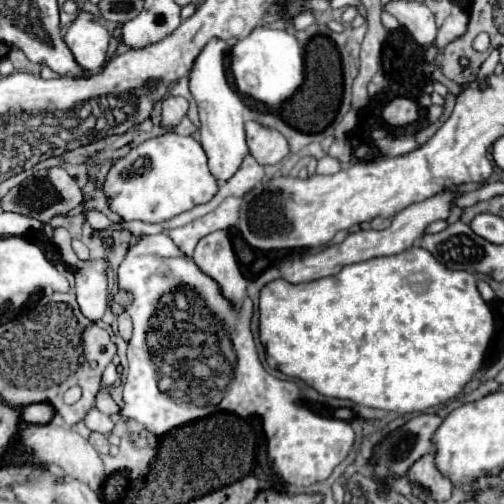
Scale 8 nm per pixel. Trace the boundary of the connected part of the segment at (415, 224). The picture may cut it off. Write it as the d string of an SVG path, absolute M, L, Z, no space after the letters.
M444 191L444 193L438 193L422 203L414 203L410 207L406 207L404 211L400 211L394 219L392 219L392 225L384 231L358 231L358 233L352 233L344 239L344 243L340 245L330 245L326 247L324 251L318 251L318 253L308 253L304 257L296 257L296 259L290 259L286 263L280 265L280 277L288 283L304 283L304 281L314 281L314 279L322 279L322 277L330 277L330 275L336 275L342 271L342 267L346 265L352 265L352 263L360 263L360 261L368 261L372 257L382 257L382 255L398 255L402 253L404 249L412 247L416 239L420 239L424 235L424 229L432 223L432 221L438 221L438 219L446 219L448 217L448 209L450 209L450 201L452 201L454 193L450 191Z

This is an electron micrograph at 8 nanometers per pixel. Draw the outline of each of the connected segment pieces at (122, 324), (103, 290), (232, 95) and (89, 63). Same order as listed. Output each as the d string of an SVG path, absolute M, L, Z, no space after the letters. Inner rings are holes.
M126 311L122 315L118 315L118 333L124 339L130 339L132 337L132 321L130 321L130 315Z
M54 229L54 243L60 247L62 259L76 269L76 297L82 313L90 321L100 321L108 307L108 261L88 259L82 261L70 247L68 229Z
M212 39L202 53L198 55L192 73L190 73L190 91L198 103L200 111L200 143L208 155L210 173L220 181L228 181L242 165L244 157L248 155L246 135L244 135L244 121L248 115L246 105L242 103L240 95L230 89L226 75L224 75L224 51L230 49L232 41Z
M66 1L64 11L76 15L64 35L64 43L72 51L78 65L92 73L98 73L106 61L106 51L110 43L106 27L92 13L80 9L76 1Z

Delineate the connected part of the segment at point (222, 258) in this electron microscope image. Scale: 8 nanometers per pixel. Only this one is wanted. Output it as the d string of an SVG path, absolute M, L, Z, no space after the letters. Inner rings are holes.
M214 231L202 237L194 249L192 259L222 287L222 293L234 305L242 303L246 295L246 279L240 273L228 231Z

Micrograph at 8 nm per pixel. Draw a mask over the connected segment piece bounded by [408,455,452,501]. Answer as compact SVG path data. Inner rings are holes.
M424 455L420 461L416 461L410 467L408 479L410 479L412 485L418 485L424 491L428 491L434 501L450 499L452 483L446 477L442 477L440 471L434 467L434 457L432 455Z

